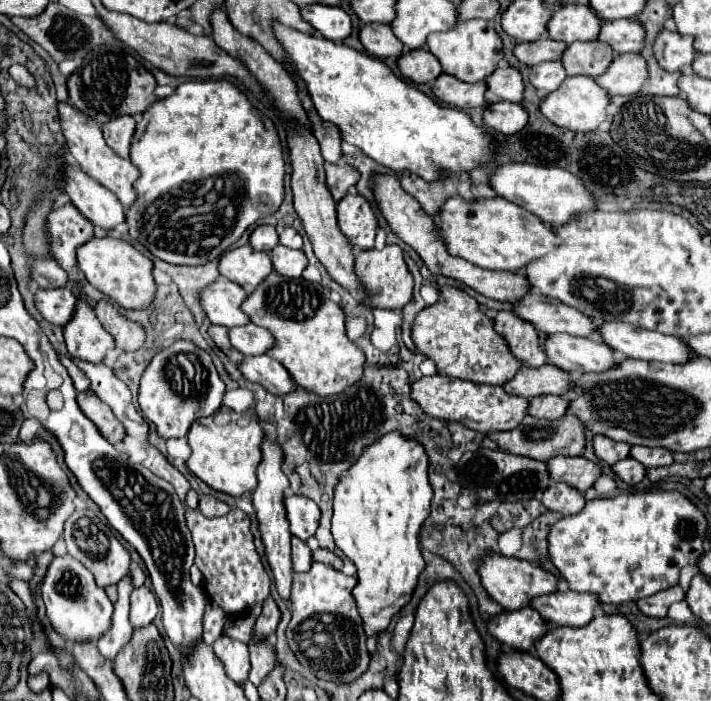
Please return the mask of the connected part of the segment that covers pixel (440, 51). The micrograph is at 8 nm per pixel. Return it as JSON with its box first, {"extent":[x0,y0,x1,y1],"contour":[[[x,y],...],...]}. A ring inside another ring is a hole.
{"extent":[427,19,503,83],"contour":[[[483,19],[457,21],[457,25],[449,31],[431,33],[427,37],[427,49],[439,59],[445,73],[449,73],[465,83],[485,81],[497,69],[497,63],[503,59],[501,39],[495,33],[495,29],[489,27],[489,23]],[[463,77],[469,77],[469,79],[463,79]]]}

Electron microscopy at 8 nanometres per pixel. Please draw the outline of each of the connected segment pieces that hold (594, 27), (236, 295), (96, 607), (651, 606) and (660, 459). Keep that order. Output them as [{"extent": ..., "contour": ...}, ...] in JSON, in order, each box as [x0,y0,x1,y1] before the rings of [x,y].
[{"extent":[547,5,601,45],"contour":[[[565,5],[553,13],[547,23],[547,33],[555,41],[571,45],[573,41],[595,41],[601,29],[601,19],[587,5]]]},{"extent":[199,279,249,329],"contour":[[[227,279],[213,281],[211,285],[199,291],[201,309],[205,311],[209,321],[214,325],[223,325],[227,329],[245,325],[249,321],[249,317],[241,311],[241,303],[245,297],[247,293],[243,291],[243,287]]]},{"extent":[41,555,113,641],"contour":[[[55,555],[49,563],[47,577],[41,585],[47,617],[53,627],[65,637],[65,641],[97,641],[109,629],[113,605],[107,593],[97,587],[95,577],[71,555]]]},{"extent":[637,585,685,617],"contour":[[[675,585],[675,587],[667,589],[667,591],[659,591],[653,597],[639,599],[637,601],[637,607],[647,617],[665,617],[669,605],[675,603],[675,601],[681,601],[683,597],[685,597],[685,591],[681,589],[681,585]]]},{"extent":[629,447,673,469],"contour":[[[631,447],[629,453],[631,459],[643,463],[643,467],[651,469],[651,467],[669,467],[673,463],[673,453],[665,451],[661,447],[651,449],[651,447]]]}]

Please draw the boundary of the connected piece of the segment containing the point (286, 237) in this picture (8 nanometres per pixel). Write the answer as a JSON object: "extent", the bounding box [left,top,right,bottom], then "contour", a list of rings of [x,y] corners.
{"extent":[279,227,303,249],"contour":[[[293,227],[283,229],[283,233],[279,235],[279,243],[285,245],[285,247],[291,247],[291,249],[301,249],[303,247],[303,239]]]}

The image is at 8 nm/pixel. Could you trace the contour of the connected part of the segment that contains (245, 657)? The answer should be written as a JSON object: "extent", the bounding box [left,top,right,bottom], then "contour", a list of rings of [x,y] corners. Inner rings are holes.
{"extent":[213,635,249,683],"contour":[[[221,635],[215,643],[213,643],[213,651],[215,655],[221,659],[221,663],[225,665],[227,675],[235,681],[235,683],[243,683],[249,675],[249,649],[247,643],[229,639],[225,635]]]}

